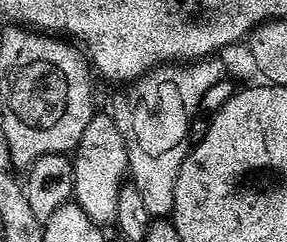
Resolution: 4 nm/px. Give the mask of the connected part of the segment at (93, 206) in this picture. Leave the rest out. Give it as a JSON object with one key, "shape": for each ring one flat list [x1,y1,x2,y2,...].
{"shape":[[96,112,89,120,87,127,84,128,84,136,80,138,76,150,73,151,71,166,75,203,84,208,84,212,87,212,94,222,111,223,115,219,119,188,129,171,126,145,111,113]]}

